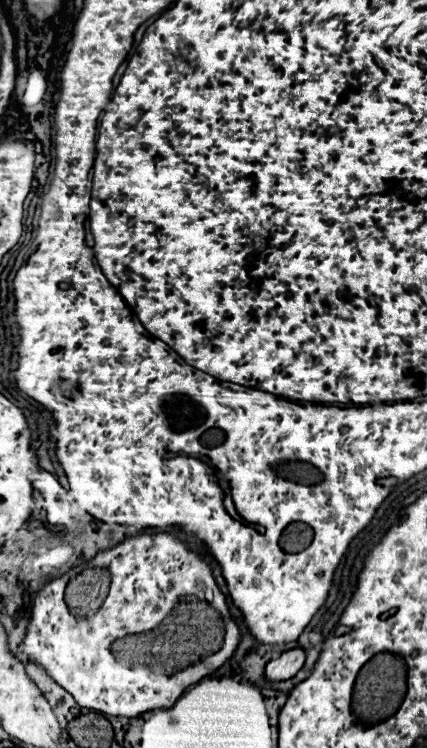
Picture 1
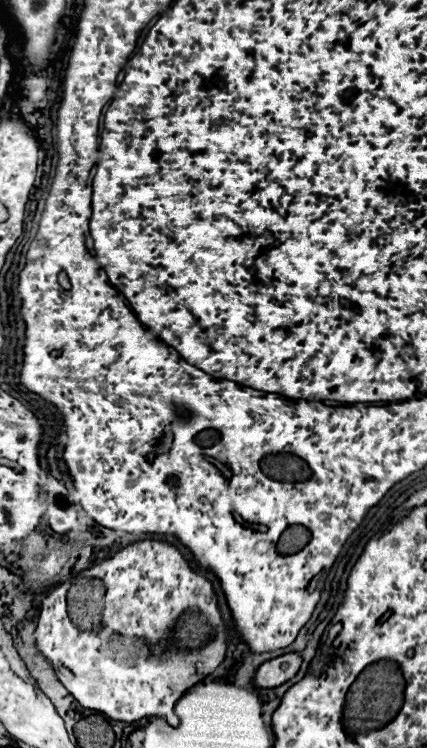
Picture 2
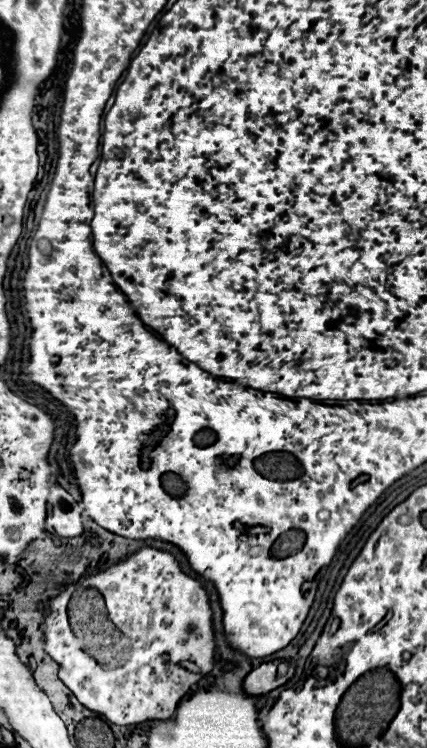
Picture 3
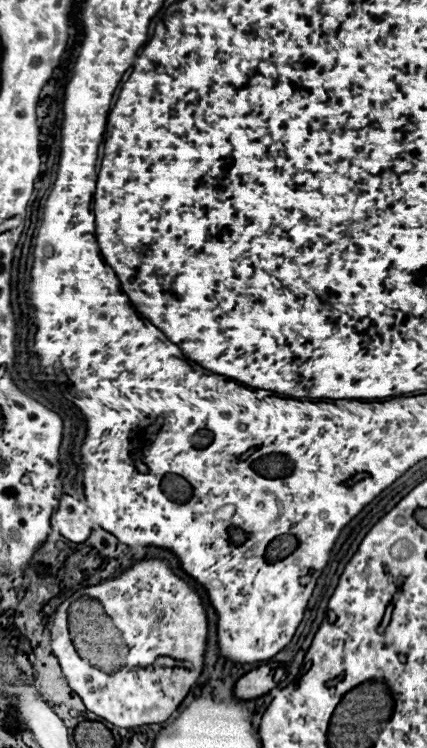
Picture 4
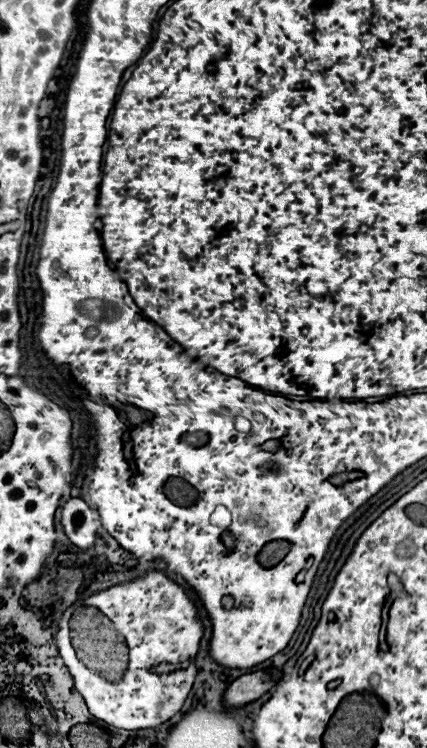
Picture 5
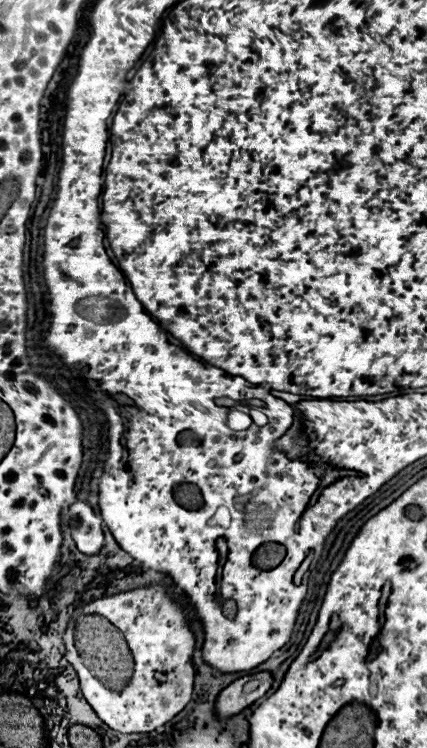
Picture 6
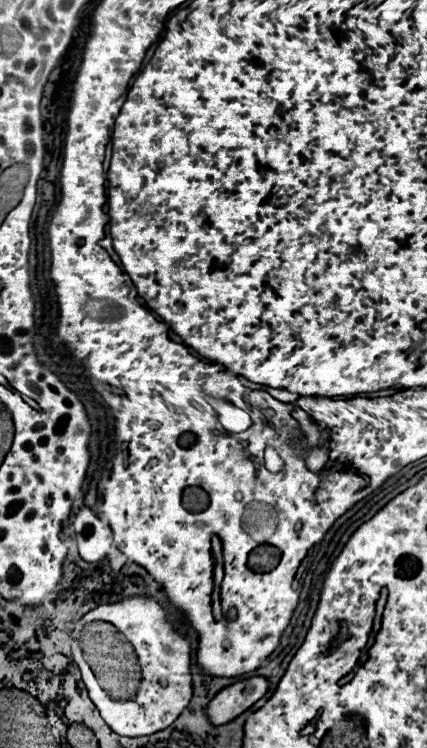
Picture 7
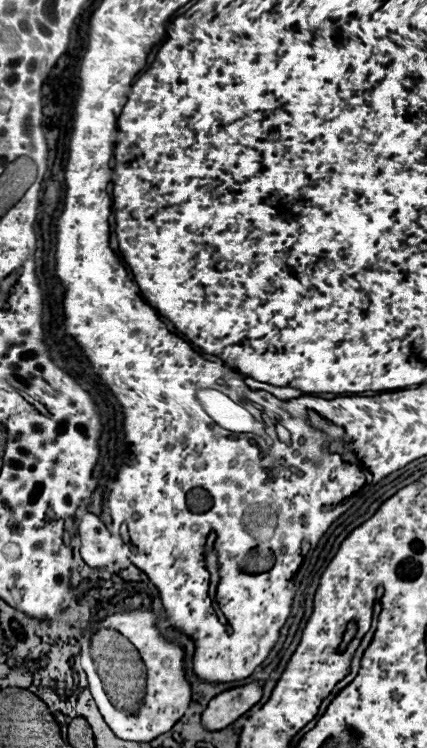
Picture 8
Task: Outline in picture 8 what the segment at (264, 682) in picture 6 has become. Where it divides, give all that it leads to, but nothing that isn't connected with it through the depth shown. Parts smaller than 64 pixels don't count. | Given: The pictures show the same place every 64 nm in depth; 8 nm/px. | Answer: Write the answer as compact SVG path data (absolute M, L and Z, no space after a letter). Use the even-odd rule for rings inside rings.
M250 682L224 690L208 702L208 708L202 712L202 724L206 730L222 730L244 712L250 710L262 698L262 682Z

